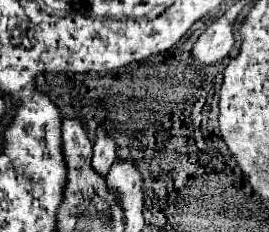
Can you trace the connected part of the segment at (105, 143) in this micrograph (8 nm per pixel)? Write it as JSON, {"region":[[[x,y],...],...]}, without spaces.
{"region":[[[104,128],[96,130],[96,140],[94,140],[94,156],[92,156],[92,164],[94,170],[98,172],[98,176],[106,176],[112,162],[116,158],[116,144],[110,136],[106,136]]]}

